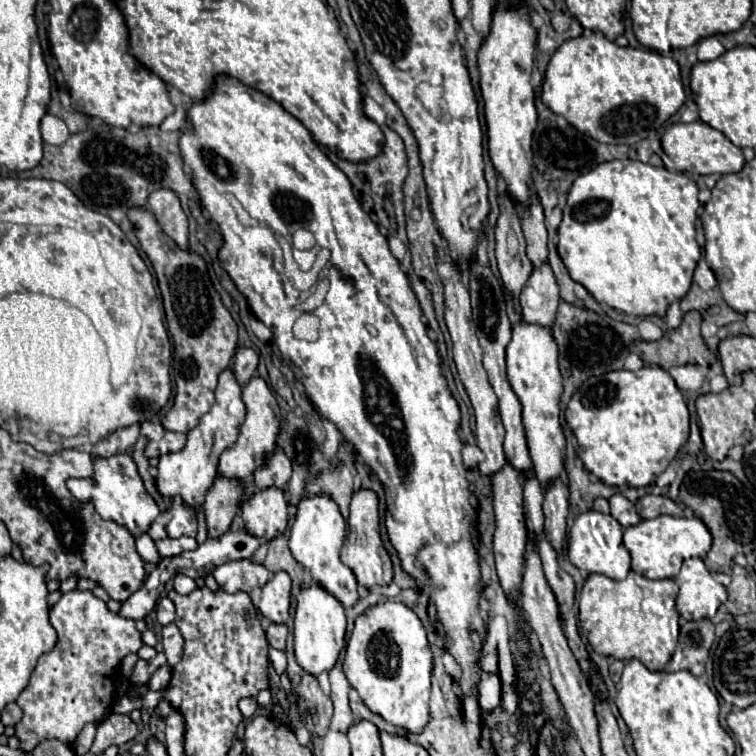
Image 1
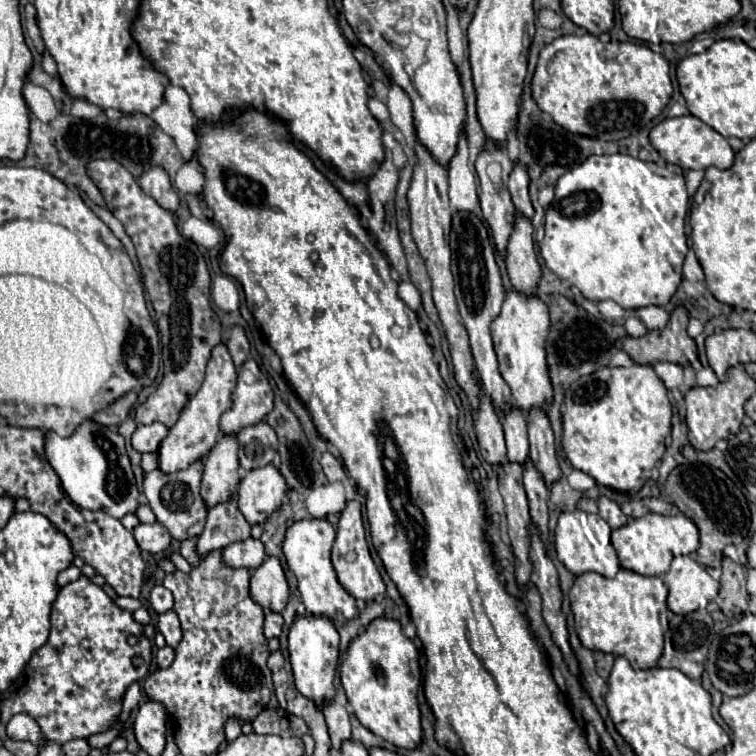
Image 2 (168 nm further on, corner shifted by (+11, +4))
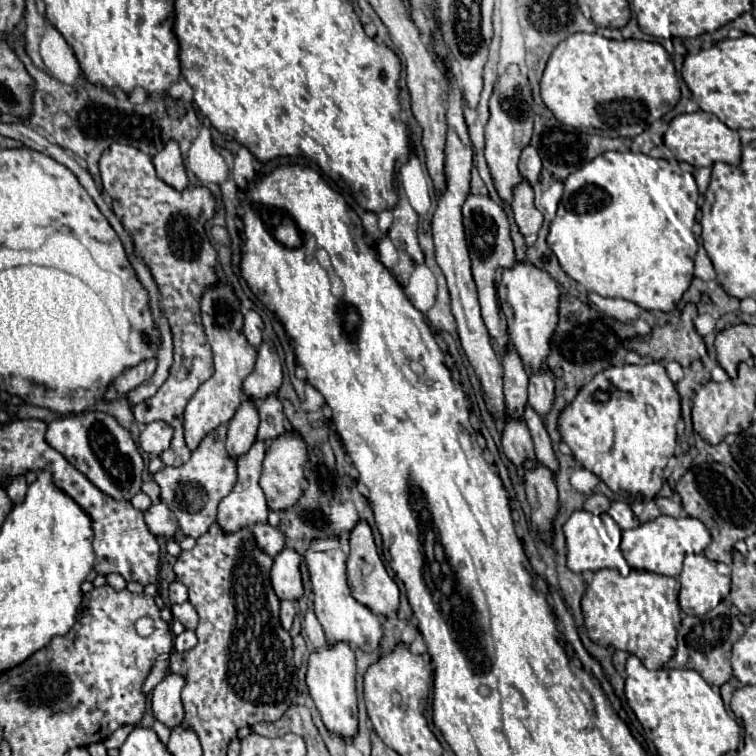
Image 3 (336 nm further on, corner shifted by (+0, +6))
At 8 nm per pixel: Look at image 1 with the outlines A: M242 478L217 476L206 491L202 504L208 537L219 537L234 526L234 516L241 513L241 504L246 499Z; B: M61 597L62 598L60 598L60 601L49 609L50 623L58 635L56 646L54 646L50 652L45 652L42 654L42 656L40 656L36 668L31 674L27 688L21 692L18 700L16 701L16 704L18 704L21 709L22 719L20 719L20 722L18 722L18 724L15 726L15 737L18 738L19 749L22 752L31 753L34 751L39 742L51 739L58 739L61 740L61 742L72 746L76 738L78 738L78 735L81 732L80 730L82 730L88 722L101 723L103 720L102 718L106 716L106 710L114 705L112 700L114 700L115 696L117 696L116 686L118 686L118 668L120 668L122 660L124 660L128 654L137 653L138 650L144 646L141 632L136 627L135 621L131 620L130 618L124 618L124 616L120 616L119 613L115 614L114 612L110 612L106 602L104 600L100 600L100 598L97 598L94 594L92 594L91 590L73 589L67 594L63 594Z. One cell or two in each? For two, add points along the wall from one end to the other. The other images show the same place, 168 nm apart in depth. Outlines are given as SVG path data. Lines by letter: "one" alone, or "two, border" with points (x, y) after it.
A: one
B: one

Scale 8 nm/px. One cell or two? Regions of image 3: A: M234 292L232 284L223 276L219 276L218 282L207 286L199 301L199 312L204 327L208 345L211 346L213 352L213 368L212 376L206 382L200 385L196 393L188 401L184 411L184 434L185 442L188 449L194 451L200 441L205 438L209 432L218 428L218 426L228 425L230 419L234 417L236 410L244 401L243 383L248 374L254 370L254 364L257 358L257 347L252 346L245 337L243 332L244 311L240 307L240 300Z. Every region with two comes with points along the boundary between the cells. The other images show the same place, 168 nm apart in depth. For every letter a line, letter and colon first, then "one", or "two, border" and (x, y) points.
A: one

